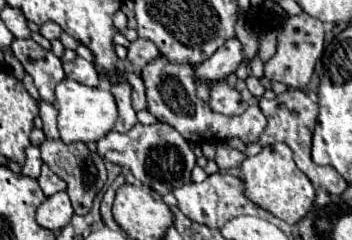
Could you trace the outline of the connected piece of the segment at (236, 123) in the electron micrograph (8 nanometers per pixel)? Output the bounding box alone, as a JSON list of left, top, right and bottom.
[142,58,266,144]

